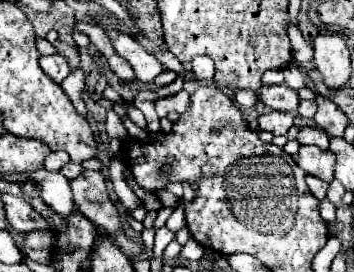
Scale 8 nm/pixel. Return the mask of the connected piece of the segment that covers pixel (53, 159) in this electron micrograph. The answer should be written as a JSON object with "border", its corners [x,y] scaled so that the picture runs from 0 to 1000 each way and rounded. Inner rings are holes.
{"border":[[[141,559],[124,592],[124,618],[138,629],[167,629],[195,596],[195,574],[184,559]]]}

